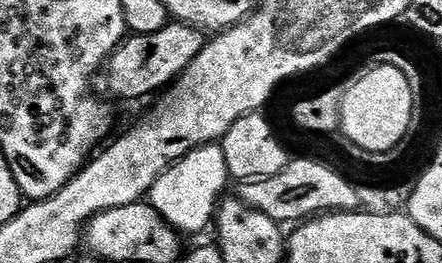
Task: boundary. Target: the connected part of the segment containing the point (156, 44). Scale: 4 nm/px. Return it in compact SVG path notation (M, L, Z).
M174 20L168 21L167 26L161 28L161 32L131 34L107 59L97 82L98 89L108 90L112 99L143 98L146 94L155 93L158 95L187 71L189 64L197 60L197 56L203 51L204 45L204 31Z

